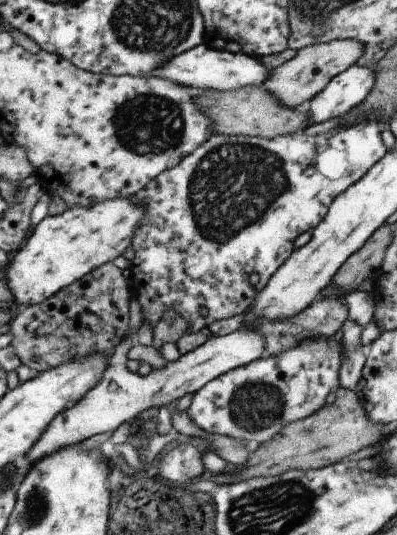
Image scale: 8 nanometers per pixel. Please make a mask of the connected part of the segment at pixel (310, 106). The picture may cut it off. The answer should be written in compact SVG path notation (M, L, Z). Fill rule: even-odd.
M351 64L345 71L334 75L311 99L305 103L304 110L308 113L309 123L321 123L333 119L333 117L341 117L352 110L357 104L361 105L366 98L369 90L372 89L374 75L369 68Z

